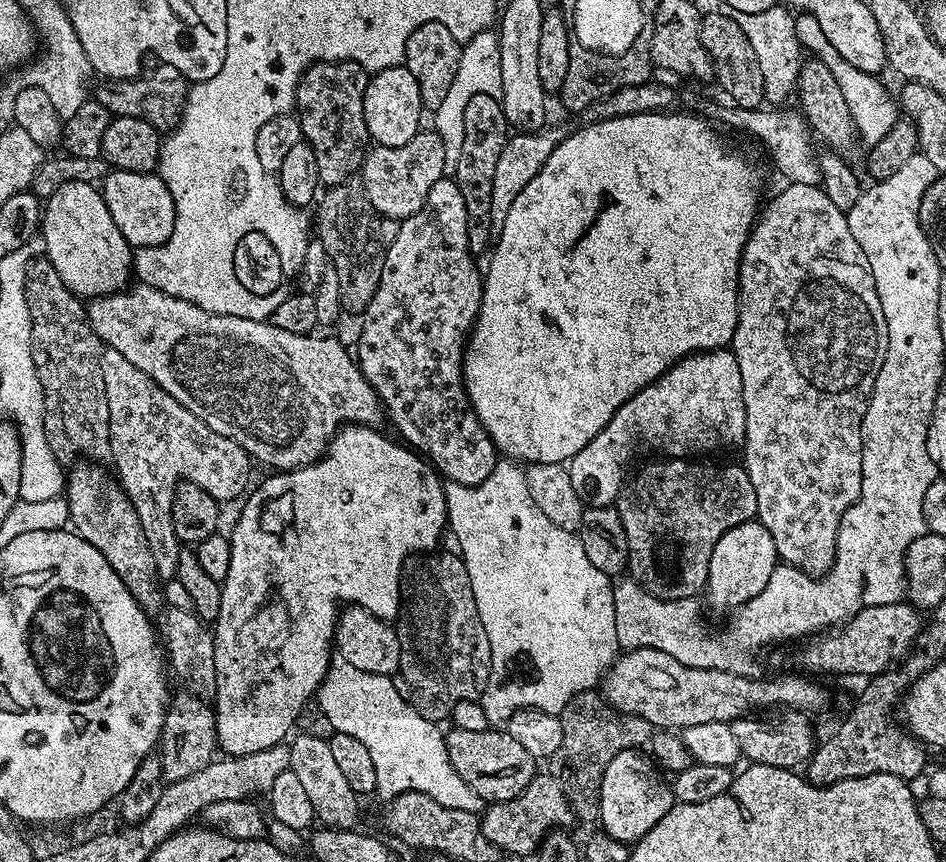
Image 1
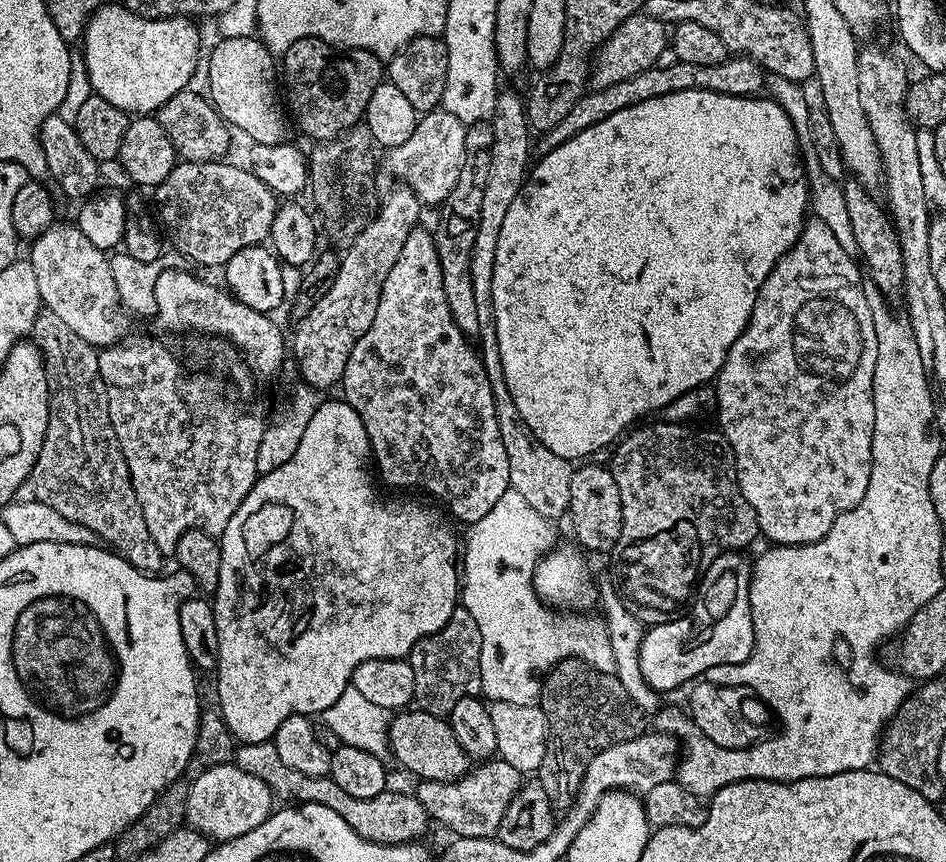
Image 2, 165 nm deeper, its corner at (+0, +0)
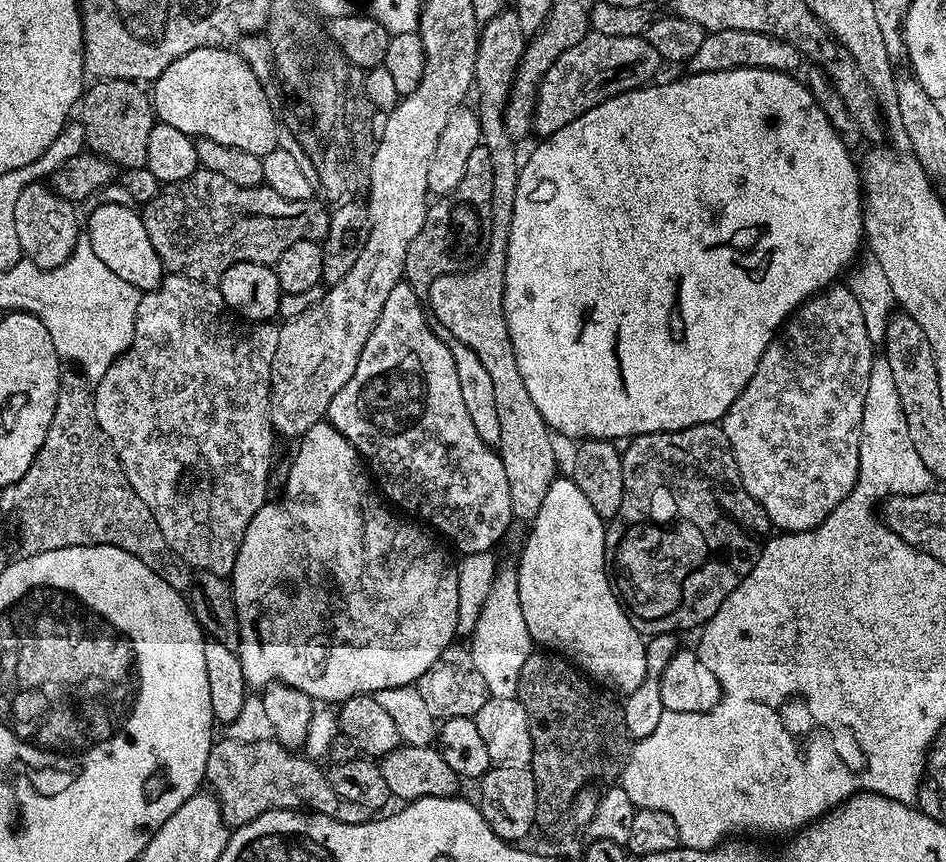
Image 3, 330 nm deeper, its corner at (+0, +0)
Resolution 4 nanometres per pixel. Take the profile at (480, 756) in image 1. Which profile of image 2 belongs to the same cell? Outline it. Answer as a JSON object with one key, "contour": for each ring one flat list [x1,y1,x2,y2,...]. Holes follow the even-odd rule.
{"contour":[[423,710,405,711,391,721,390,750,412,772,417,772,420,780,458,780,469,775,470,756,452,732,451,723,445,717,431,716]]}

